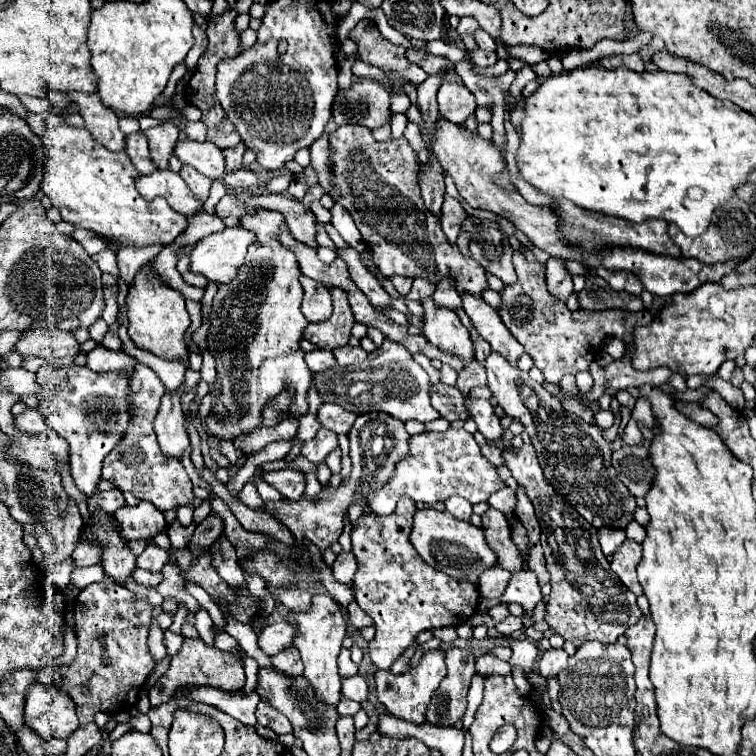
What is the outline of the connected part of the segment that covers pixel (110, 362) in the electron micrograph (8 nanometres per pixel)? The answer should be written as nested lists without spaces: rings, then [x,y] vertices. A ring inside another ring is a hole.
[[[97,346],[93,352],[87,354],[87,366],[95,372],[125,372],[133,374],[135,358],[125,352],[113,352],[105,346]]]

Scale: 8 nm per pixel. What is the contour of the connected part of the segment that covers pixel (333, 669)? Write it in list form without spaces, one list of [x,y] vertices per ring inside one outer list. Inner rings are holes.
[[[315,594],[311,598],[311,606],[307,612],[287,612],[285,622],[297,628],[293,644],[301,652],[301,660],[305,664],[303,674],[315,688],[317,698],[335,706],[339,702],[339,694],[341,694],[341,676],[337,672],[337,656],[341,650],[343,638],[347,636],[347,630],[345,630],[347,624],[345,624],[339,604],[327,594]]]

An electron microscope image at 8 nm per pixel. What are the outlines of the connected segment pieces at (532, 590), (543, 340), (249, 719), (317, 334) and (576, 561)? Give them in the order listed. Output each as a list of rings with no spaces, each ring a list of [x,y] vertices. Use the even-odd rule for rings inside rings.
[[[519,570],[519,572],[515,572],[515,574],[511,576],[509,586],[507,586],[507,590],[505,590],[503,596],[497,599],[481,597],[477,609],[479,611],[489,610],[498,604],[498,602],[517,602],[517,604],[523,606],[525,616],[529,618],[531,612],[533,612],[533,608],[535,608],[535,604],[537,604],[541,598],[543,598],[543,596],[541,596],[541,590],[539,590],[539,584],[537,584],[535,574],[533,574],[531,570]]]
[[[513,254],[513,266],[517,272],[517,282],[503,286],[499,316],[509,332],[523,344],[525,354],[533,358],[533,364],[543,372],[546,382],[558,384],[566,374],[576,375],[581,370],[589,370],[595,354],[601,348],[601,340],[615,336],[629,342],[635,326],[651,324],[653,316],[649,310],[629,312],[623,308],[613,310],[575,310],[571,312],[563,302],[553,298],[545,284],[545,264],[531,264],[523,254]]]
[[[191,686],[187,690],[187,696],[197,700],[197,702],[205,702],[205,704],[219,708],[221,712],[239,720],[241,724],[247,724],[247,726],[253,726],[253,728],[257,724],[255,710],[257,710],[259,702],[257,702],[257,696],[253,692],[251,694],[243,694],[243,692],[229,694],[229,692],[213,690],[211,686]]]
[[[327,286],[333,298],[333,314],[323,322],[313,322],[305,326],[303,338],[313,342],[317,348],[333,350],[345,346],[351,338],[351,328],[355,324],[355,316],[349,306],[347,292],[337,286]]]
[[[531,442],[521,448],[509,444],[501,456],[517,484],[525,486],[541,524],[541,546],[545,550],[547,570],[551,574],[551,594],[545,612],[549,630],[573,642],[577,648],[589,640],[615,644],[629,626],[639,622],[643,612],[637,606],[637,596],[625,590],[619,578],[611,572],[609,562],[599,548],[597,530],[589,526],[589,522],[585,522],[585,518],[581,518],[581,514],[577,514],[577,510],[573,510],[565,498],[559,498],[553,486],[549,486]],[[587,558],[591,560],[589,566],[585,564]]]

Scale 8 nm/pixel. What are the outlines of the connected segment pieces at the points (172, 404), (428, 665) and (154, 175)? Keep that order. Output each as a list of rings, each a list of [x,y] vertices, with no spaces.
[[[185,386],[177,390],[165,390],[161,398],[161,408],[155,422],[155,434],[165,456],[179,458],[181,452],[189,446],[189,434],[185,430],[185,412],[181,398],[187,394]]]
[[[429,650],[423,654],[421,664],[407,674],[393,674],[389,670],[377,670],[377,674],[375,674],[377,698],[381,704],[385,704],[389,714],[403,718],[403,720],[409,720],[409,722],[415,722],[415,724],[423,724],[425,710],[429,706],[429,698],[433,696],[433,692],[437,690],[437,686],[441,684],[441,680],[445,676],[447,676],[445,654],[441,650]]]
[[[155,170],[147,176],[139,176],[139,178],[135,178],[135,184],[137,184],[139,194],[147,202],[153,202],[153,198],[161,196],[169,202],[169,206],[173,210],[177,210],[185,216],[191,216],[193,212],[197,212],[203,206],[201,202],[197,202],[193,198],[193,194],[189,194],[185,180],[171,170]]]

